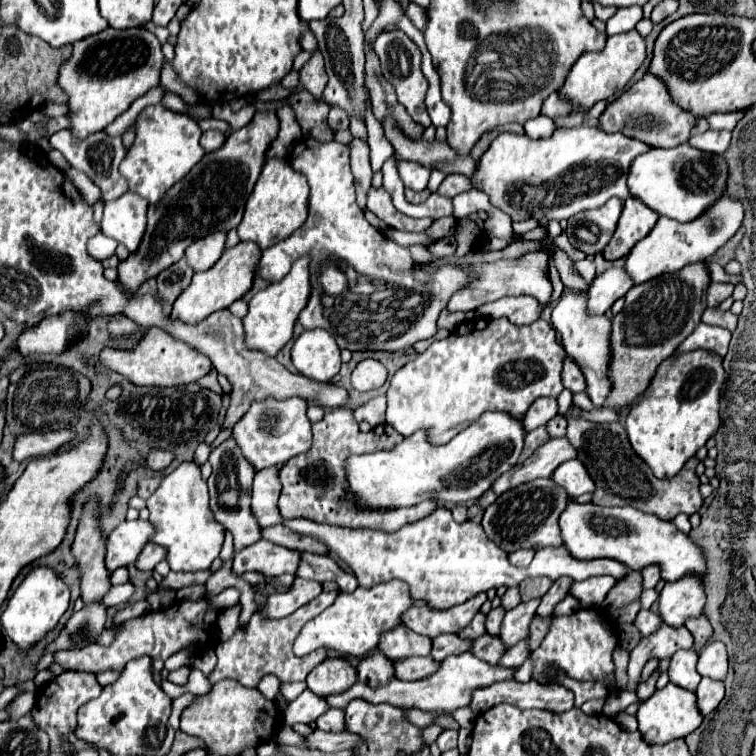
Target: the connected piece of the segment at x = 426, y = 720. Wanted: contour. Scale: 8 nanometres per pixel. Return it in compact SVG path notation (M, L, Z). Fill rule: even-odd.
M405 708L403 714L405 714L405 718L407 718L411 724L415 724L415 726L419 726L419 728L425 728L425 726L429 726L429 724L433 722L433 714L423 712L423 710L419 710L419 708Z

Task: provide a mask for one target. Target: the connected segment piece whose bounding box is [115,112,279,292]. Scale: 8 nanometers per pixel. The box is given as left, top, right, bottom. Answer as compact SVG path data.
M255 112L253 120L231 132L225 144L205 154L203 160L185 176L185 180L177 182L155 206L147 210L147 230L141 238L141 244L135 254L129 254L125 260L119 262L117 280L115 284L123 292L137 292L137 288L147 280L155 278L159 272L175 264L185 248L203 236L213 232L227 232L241 222L245 200L257 182L257 176L265 162L265 150L273 142L279 130L279 120L275 112Z

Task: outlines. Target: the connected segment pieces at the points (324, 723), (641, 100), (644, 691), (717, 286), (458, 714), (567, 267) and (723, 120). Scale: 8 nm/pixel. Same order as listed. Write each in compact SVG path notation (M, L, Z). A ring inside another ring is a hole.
M329 708L321 718L317 718L317 728L325 732L345 730L345 712L341 708Z
M645 74L617 100L609 102L603 114L599 116L599 128L603 132L621 132L631 138L645 140L647 144L653 144L655 148L673 148L687 142L693 124L695 124L695 118L689 112L683 112L681 108L677 108L665 84L661 84L661 80L651 74Z
M656 668L653 674L646 682L642 682L641 684L639 684L636 693L642 701L647 700L649 697L653 695L653 693L656 690L656 682L659 676L659 670L658 668Z
M711 282L709 290L707 290L707 304L717 306L721 300L725 300L733 294L733 288L735 286L729 282Z
M469 706L455 710L455 712L453 712L453 718L459 722L461 728L467 728L467 730L473 728L473 710L471 710Z
M547 238L547 244L555 250L555 262L559 272L560 278L565 287L573 288L574 290L585 290L589 289L590 283L583 282L577 274L575 274L575 267L573 262L562 250L557 250L551 242L551 238Z
M727 112L727 114L709 114L707 122L711 130L733 130L737 124L737 118L741 118L741 112Z

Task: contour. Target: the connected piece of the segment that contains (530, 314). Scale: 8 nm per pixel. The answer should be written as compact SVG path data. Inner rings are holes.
M505 296L495 302L489 302L477 308L477 314L489 318L507 316L513 324L531 324L541 318L543 304L537 302L533 296Z

